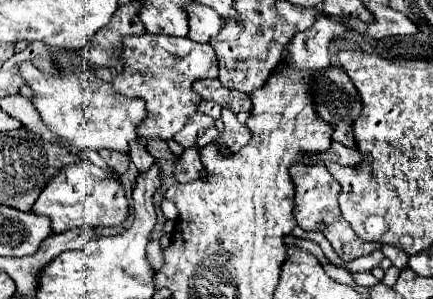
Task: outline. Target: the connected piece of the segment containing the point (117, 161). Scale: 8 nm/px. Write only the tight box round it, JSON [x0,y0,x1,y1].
[110,154,130,174]

